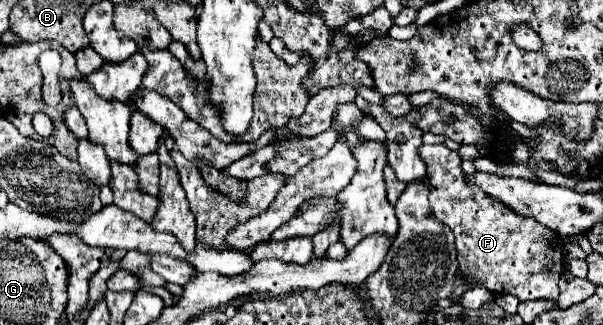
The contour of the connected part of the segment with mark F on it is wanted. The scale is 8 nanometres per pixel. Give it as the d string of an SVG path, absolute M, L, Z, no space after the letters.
M422 144L418 150L428 168L430 206L434 216L456 236L458 262L462 274L478 280L496 294L512 294L518 300L558 298L558 280L562 276L562 240L546 230L534 218L522 218L508 206L494 202L482 190L466 186L460 168L460 156L444 144Z

